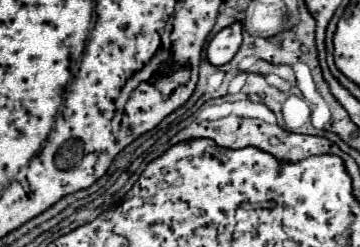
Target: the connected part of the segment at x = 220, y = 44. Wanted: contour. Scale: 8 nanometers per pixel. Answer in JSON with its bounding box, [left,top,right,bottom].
[207,22,241,66]

